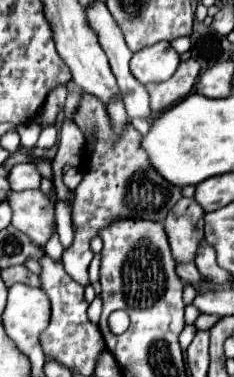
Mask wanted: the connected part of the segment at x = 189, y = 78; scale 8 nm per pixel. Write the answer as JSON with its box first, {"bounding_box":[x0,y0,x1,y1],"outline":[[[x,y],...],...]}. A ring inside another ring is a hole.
{"bounding_box":[146,59,200,113],"outline":[[[188,59],[178,65],[176,73],[168,81],[146,85],[146,91],[150,95],[152,113],[162,113],[164,109],[188,97],[192,93],[198,73],[200,73],[200,65],[196,63],[196,59]]]}

